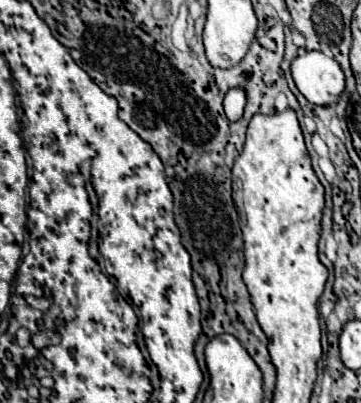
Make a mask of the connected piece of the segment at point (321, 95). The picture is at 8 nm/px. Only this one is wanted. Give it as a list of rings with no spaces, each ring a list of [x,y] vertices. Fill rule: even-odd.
[[[321,51],[297,55],[291,63],[291,75],[297,89],[315,105],[333,105],[345,89],[339,63]]]

